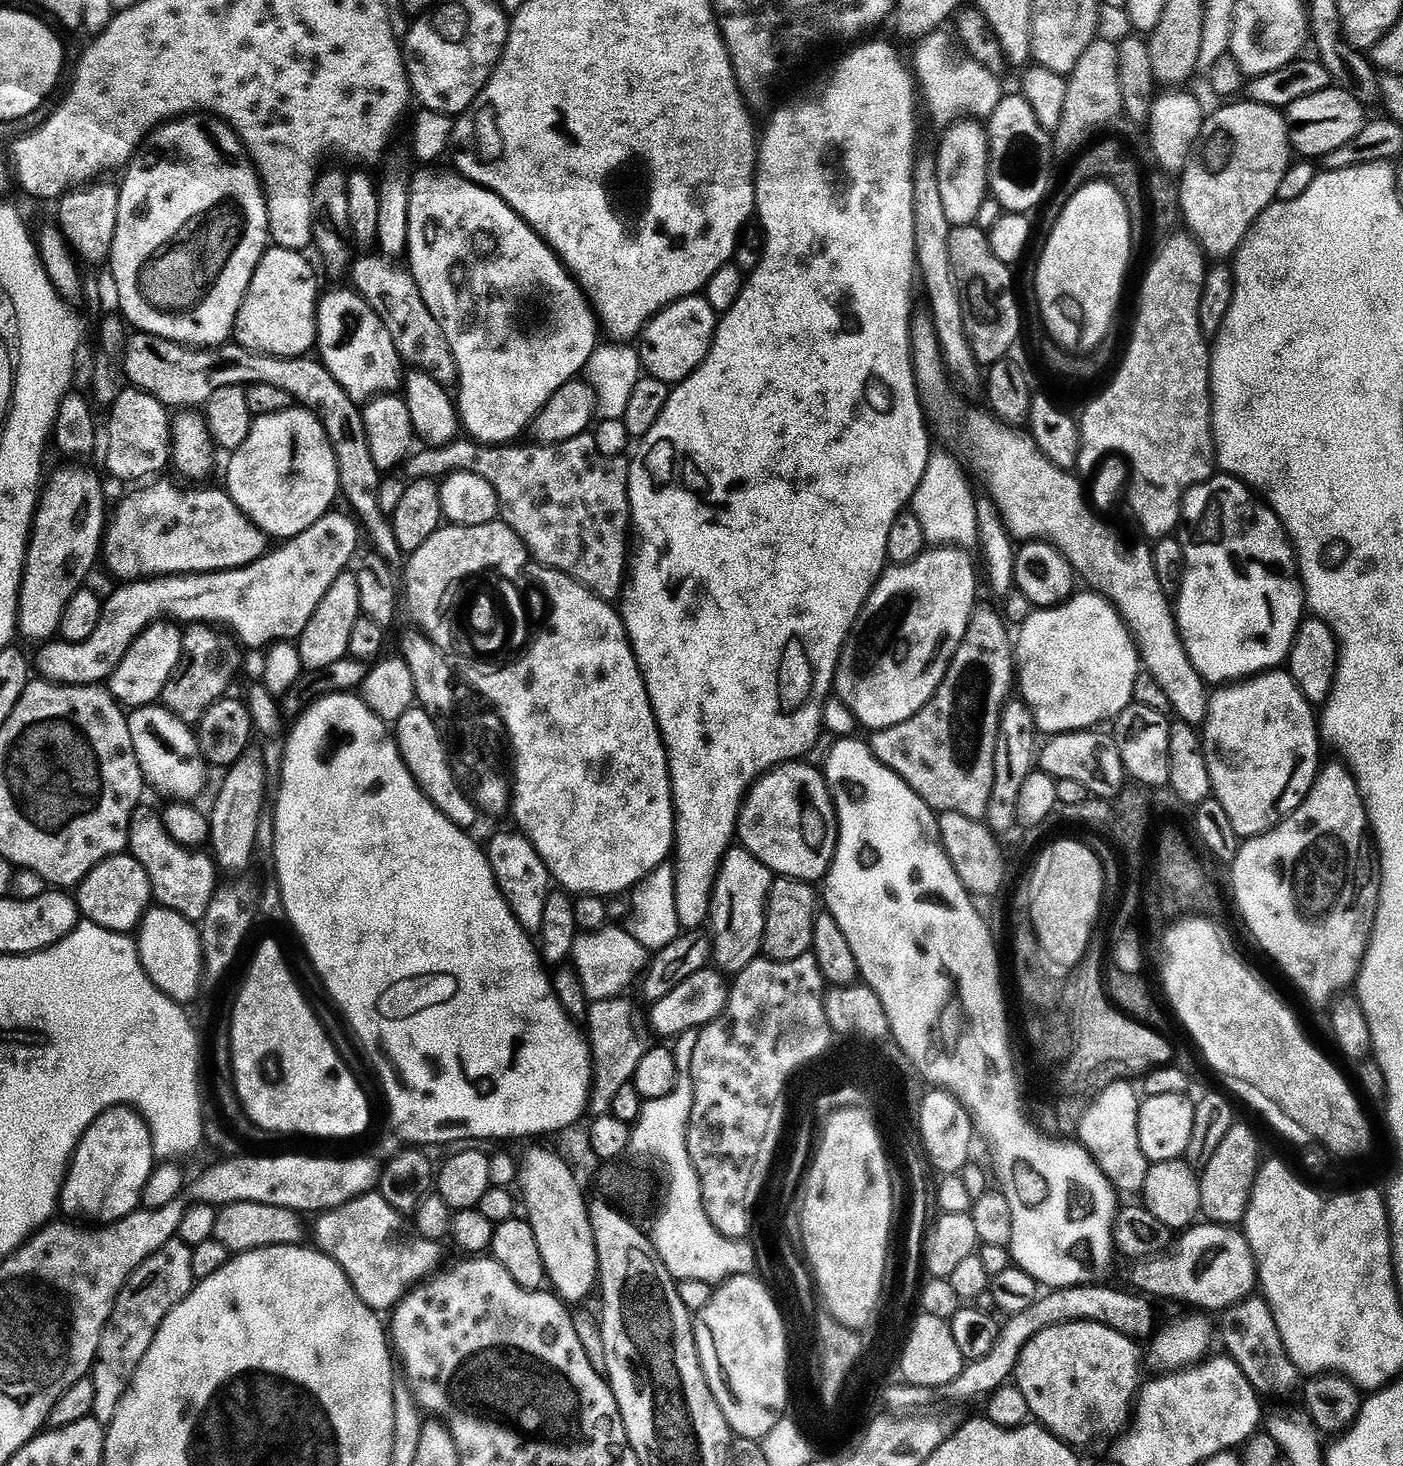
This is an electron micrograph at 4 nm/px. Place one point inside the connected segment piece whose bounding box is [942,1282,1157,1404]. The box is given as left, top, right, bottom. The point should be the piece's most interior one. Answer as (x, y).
(1131, 1314)

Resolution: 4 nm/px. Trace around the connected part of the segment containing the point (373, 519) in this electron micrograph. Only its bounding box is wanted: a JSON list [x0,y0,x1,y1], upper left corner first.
[123,332,402,566]

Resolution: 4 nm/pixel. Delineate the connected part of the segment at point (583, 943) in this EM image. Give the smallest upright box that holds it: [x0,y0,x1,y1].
[571,926,650,1002]

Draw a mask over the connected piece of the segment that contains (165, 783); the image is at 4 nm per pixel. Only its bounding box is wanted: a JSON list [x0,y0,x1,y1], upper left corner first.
[127,703,209,802]

